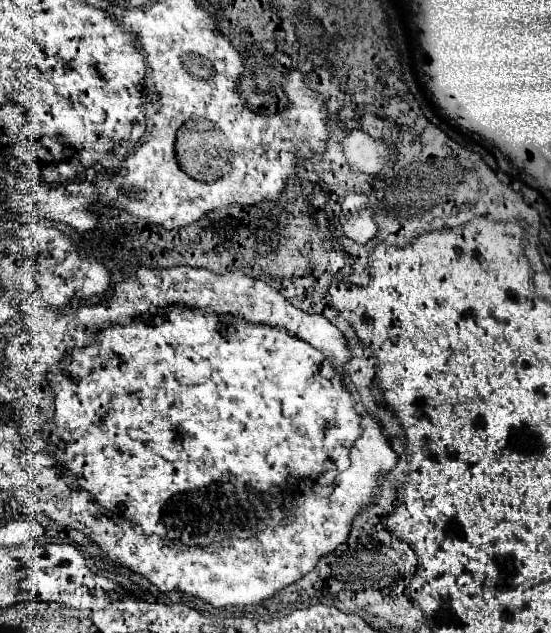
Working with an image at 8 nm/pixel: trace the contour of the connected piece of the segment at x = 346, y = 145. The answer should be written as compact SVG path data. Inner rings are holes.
M355 129L347 131L339 143L343 147L347 165L357 173L379 173L383 161L389 155L389 147L385 143L375 141L367 133Z

